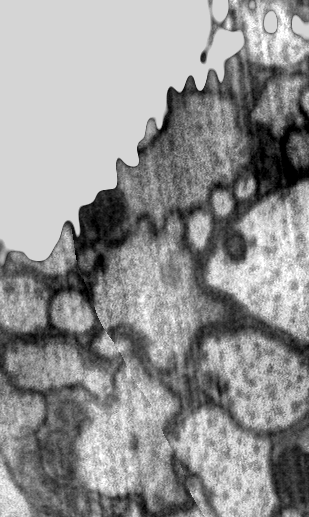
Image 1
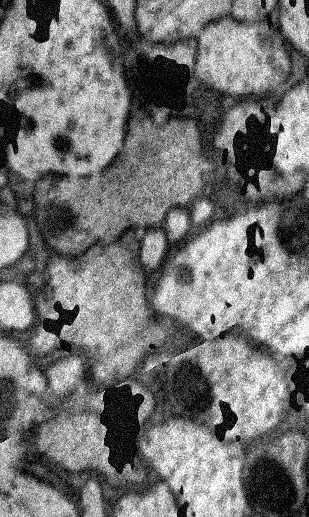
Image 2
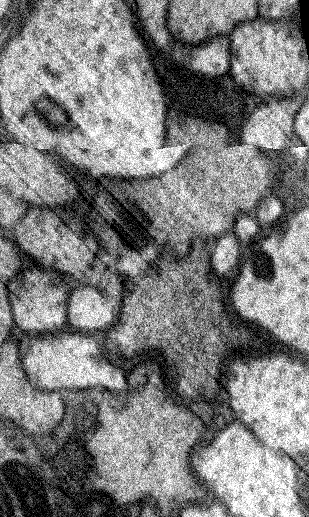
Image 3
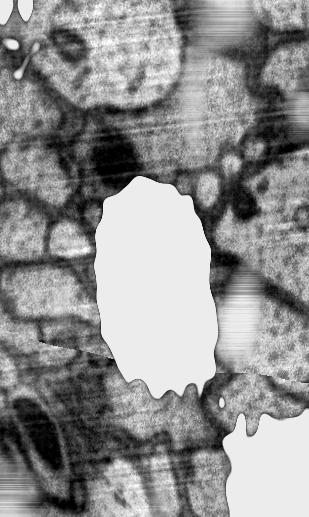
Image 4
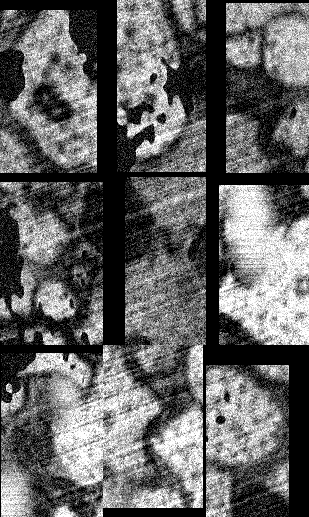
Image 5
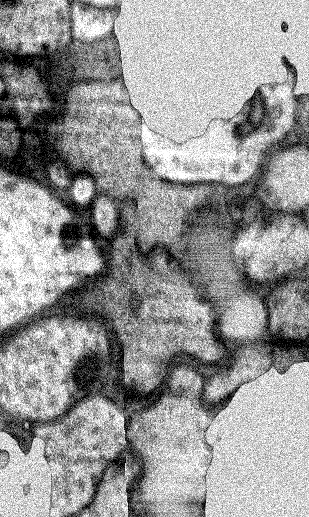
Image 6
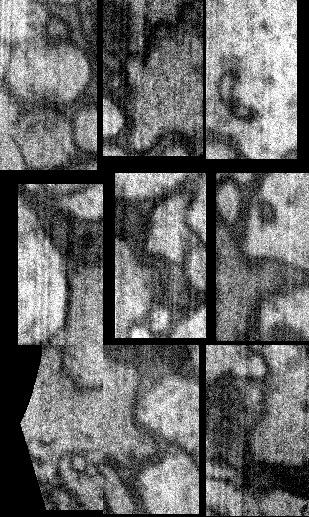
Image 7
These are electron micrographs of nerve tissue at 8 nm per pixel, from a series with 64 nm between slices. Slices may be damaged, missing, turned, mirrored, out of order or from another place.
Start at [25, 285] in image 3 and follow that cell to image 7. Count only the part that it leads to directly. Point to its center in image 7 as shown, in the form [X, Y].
[46, 138]

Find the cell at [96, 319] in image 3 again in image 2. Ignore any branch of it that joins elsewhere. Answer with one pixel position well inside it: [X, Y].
[11, 309]

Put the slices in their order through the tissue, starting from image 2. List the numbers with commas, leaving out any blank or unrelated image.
2, 7, 6, 1, 5, 4, 3

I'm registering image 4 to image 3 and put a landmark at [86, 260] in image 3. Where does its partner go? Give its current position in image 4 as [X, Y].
[71, 195]

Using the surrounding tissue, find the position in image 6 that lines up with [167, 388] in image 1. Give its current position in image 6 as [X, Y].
[136, 420]

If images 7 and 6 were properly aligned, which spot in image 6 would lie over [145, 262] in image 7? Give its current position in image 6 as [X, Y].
[57, 112]

